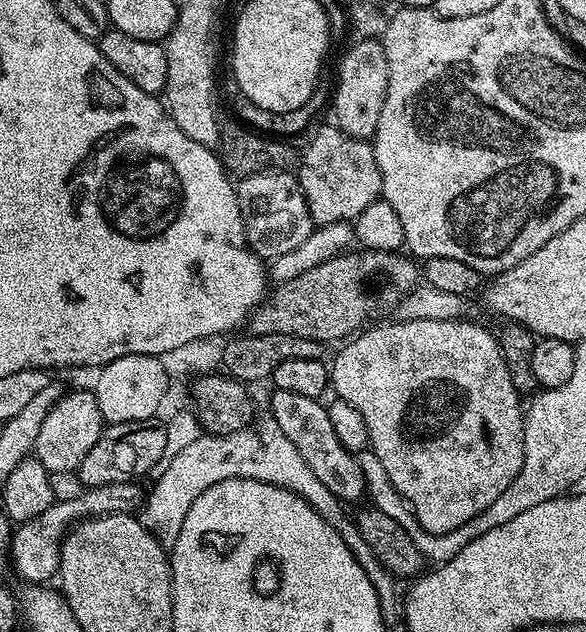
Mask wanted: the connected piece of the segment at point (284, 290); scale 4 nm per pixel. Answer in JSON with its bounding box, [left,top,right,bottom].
[245,249,420,345]

